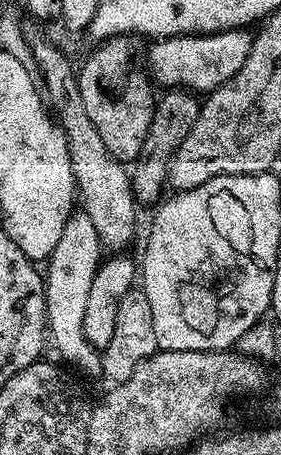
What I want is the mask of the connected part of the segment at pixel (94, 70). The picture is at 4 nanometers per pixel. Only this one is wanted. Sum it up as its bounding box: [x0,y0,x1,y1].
[76,34,156,164]

